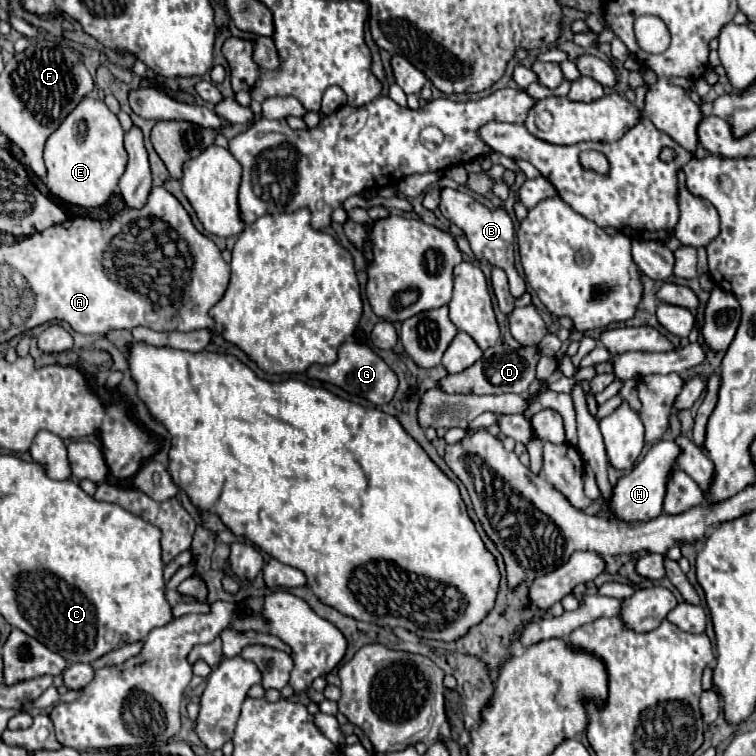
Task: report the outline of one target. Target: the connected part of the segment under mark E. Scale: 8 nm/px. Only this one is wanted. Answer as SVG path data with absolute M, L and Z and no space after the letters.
M85 97L45 143L45 183L49 191L71 205L85 209L105 205L115 193L117 183L127 167L123 135L125 133L117 115L111 113L103 101Z

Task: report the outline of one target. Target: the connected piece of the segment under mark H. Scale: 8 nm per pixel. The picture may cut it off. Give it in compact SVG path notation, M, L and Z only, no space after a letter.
M675 441L655 443L649 449L649 453L643 457L643 461L637 463L629 475L623 475L619 483L613 487L613 503L609 503L609 511L623 521L649 521L659 517L663 513L667 483L671 479L673 469L677 467L679 453L681 453L681 447Z

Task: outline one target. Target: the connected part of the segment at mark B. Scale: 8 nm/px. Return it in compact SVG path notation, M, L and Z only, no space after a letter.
M443 189L441 191L441 213L451 223L455 223L457 227L463 229L477 259L487 261L489 265L503 269L509 279L509 271L515 271L515 247L513 247L515 231L513 231L513 221L503 207L487 209L483 203L475 201L467 193L461 193L455 189Z

